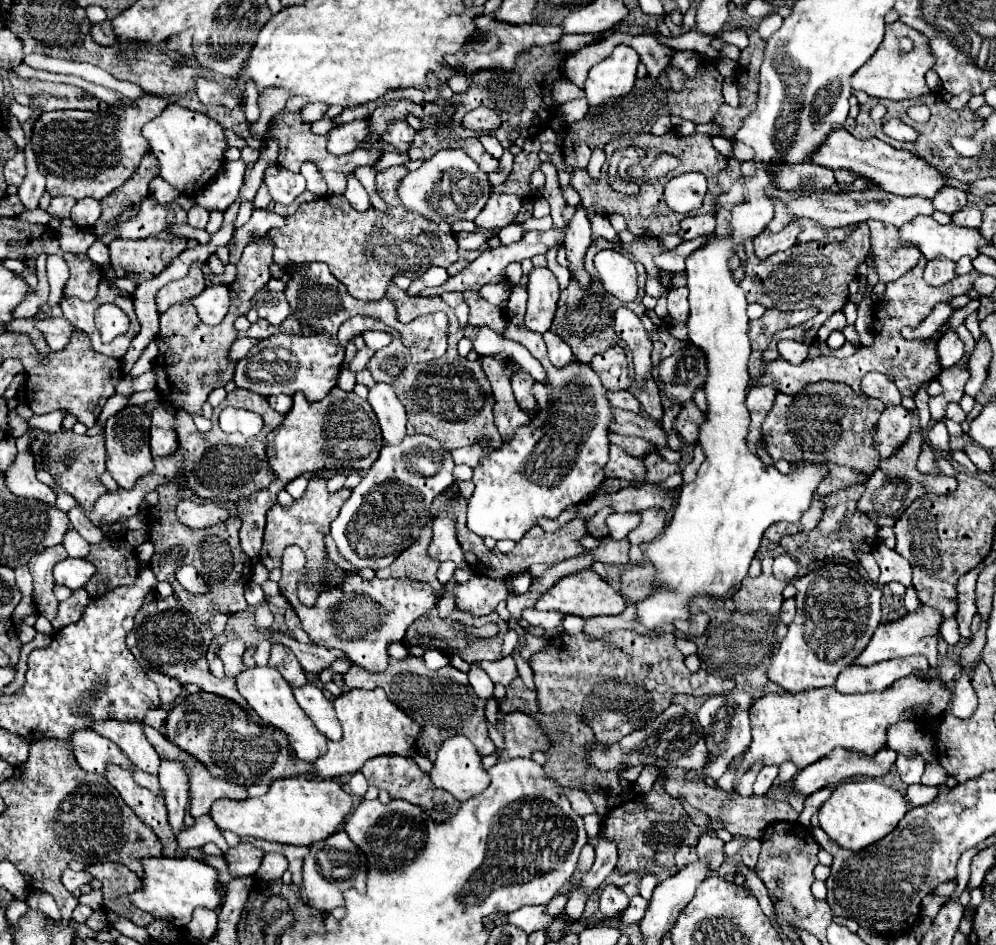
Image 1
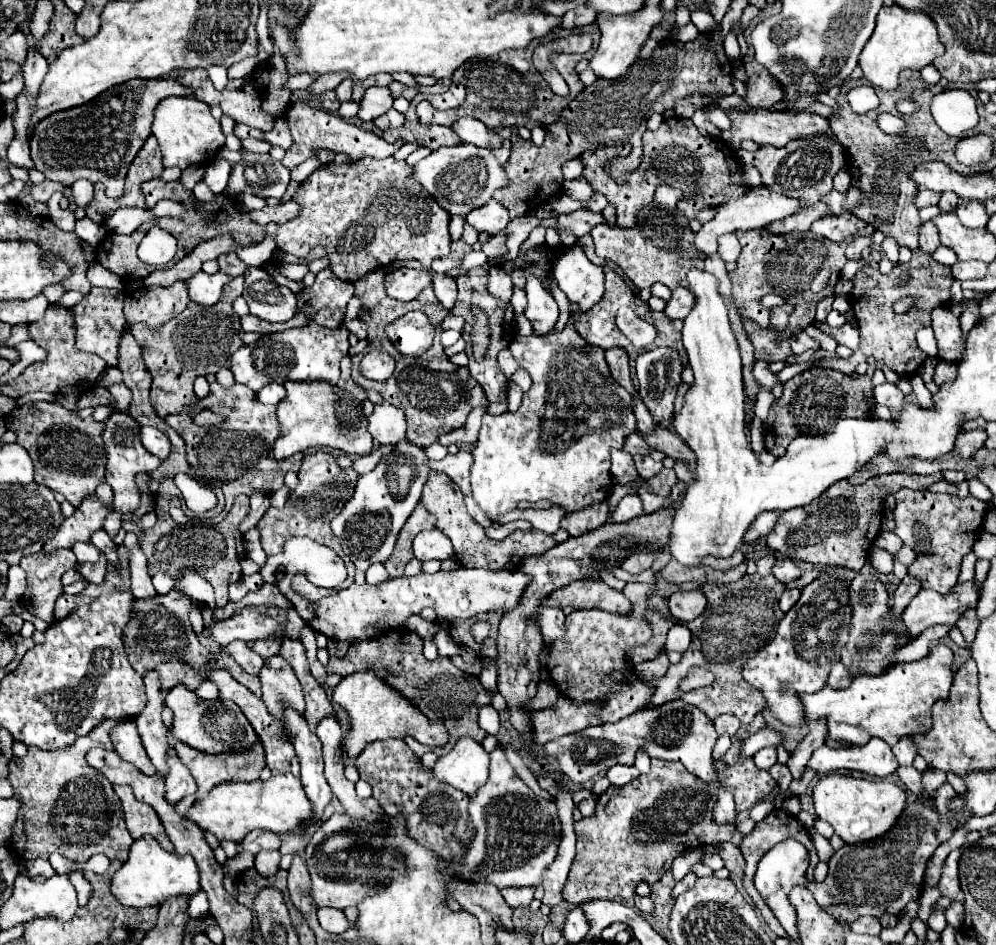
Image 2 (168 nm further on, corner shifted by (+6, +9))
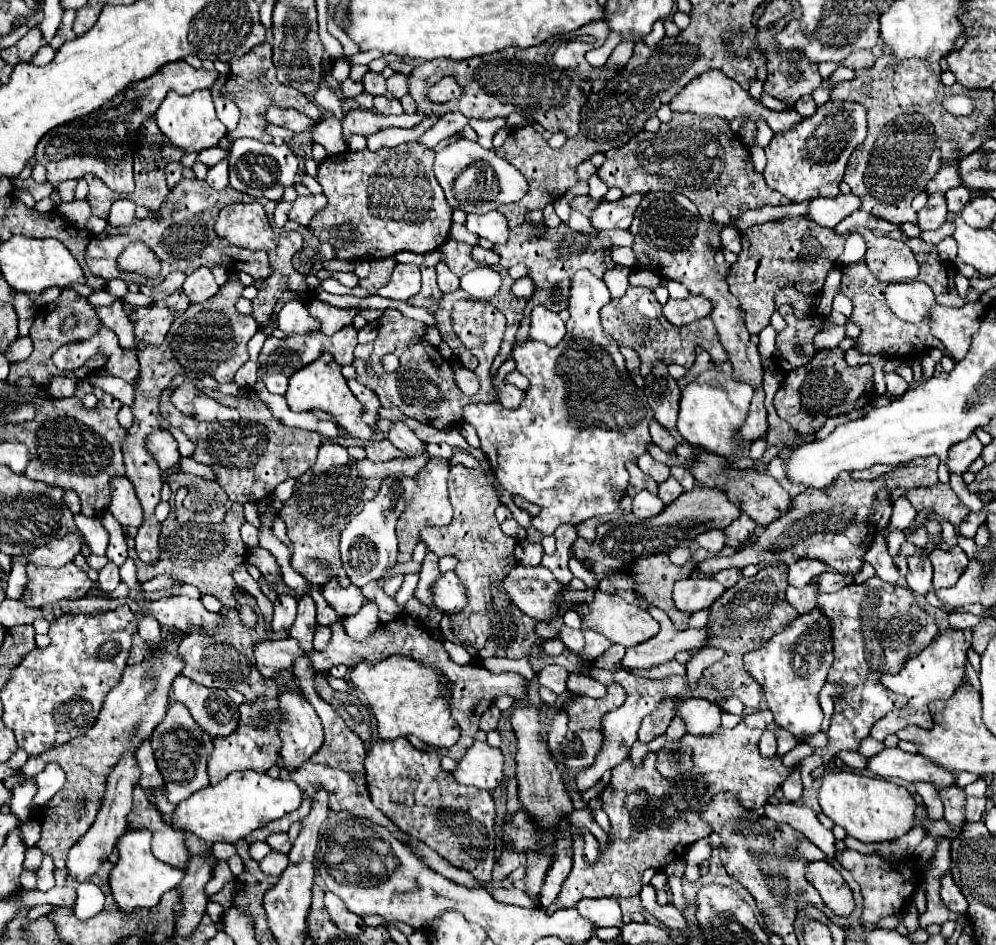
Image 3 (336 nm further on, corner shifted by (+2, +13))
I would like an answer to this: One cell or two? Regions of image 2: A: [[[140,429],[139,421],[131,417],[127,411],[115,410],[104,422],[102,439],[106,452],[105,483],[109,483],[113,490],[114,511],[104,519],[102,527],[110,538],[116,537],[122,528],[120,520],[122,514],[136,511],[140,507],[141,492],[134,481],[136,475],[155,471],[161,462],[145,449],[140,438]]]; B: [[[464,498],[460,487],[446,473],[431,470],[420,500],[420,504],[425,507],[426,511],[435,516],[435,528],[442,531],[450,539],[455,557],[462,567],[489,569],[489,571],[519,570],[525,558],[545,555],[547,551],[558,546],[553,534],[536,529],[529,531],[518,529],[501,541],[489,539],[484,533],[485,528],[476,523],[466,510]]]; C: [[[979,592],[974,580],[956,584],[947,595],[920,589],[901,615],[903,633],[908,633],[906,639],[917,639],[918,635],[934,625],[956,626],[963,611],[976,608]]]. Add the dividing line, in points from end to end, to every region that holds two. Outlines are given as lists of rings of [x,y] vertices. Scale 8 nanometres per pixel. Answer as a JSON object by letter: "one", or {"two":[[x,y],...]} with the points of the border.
{"A":"one","B":"one","C":"one"}

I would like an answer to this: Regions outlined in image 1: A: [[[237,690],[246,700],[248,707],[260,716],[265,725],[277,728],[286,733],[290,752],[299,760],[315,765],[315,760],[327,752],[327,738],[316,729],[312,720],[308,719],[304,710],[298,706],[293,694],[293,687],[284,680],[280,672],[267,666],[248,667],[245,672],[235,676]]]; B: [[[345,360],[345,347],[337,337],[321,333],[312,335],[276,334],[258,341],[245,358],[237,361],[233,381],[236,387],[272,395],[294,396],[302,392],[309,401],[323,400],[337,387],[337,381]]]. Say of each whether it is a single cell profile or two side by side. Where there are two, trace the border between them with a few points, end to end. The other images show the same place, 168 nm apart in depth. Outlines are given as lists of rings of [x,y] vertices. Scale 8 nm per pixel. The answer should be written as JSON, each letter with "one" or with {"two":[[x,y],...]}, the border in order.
{"A":"one","B":"one"}

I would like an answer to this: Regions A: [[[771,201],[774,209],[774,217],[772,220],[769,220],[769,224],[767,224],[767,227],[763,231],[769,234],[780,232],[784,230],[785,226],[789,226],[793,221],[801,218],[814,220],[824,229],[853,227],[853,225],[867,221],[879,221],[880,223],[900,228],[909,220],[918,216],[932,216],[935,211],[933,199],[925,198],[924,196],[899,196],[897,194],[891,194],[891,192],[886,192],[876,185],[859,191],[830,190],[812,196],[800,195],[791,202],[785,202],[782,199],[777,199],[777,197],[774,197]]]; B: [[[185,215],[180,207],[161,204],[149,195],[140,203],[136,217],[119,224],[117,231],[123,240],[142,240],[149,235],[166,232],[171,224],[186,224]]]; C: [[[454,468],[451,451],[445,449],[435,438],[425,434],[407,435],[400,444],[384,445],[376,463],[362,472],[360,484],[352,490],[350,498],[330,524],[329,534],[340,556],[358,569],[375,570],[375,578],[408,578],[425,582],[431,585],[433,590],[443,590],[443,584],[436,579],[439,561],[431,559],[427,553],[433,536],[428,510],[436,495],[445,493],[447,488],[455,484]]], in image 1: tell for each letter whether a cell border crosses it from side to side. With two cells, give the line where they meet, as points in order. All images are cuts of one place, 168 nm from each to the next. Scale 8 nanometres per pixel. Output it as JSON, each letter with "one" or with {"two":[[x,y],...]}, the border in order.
{"A":"one","B":"one","C":{"two":[[429,526],[392,563],[376,571]]}}

